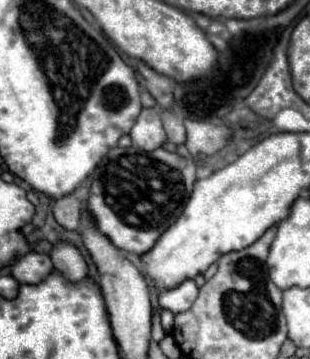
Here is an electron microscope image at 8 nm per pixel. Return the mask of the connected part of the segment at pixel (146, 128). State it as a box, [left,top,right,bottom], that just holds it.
[129,108,167,152]

